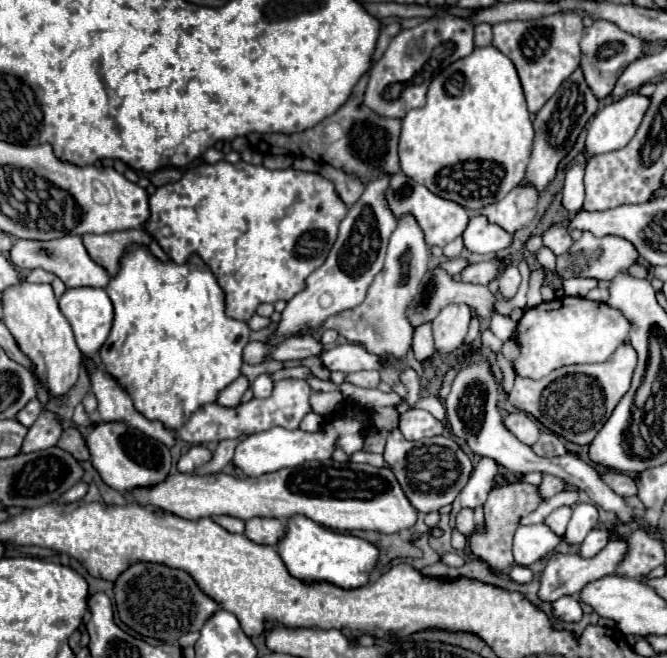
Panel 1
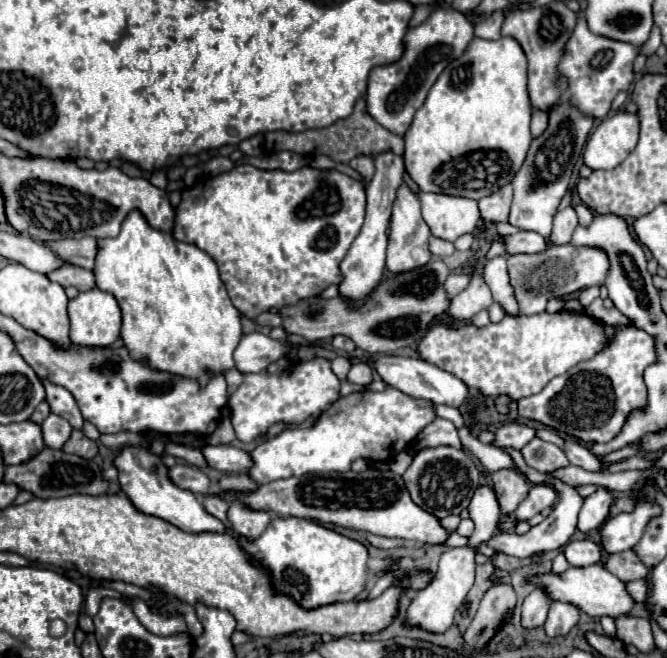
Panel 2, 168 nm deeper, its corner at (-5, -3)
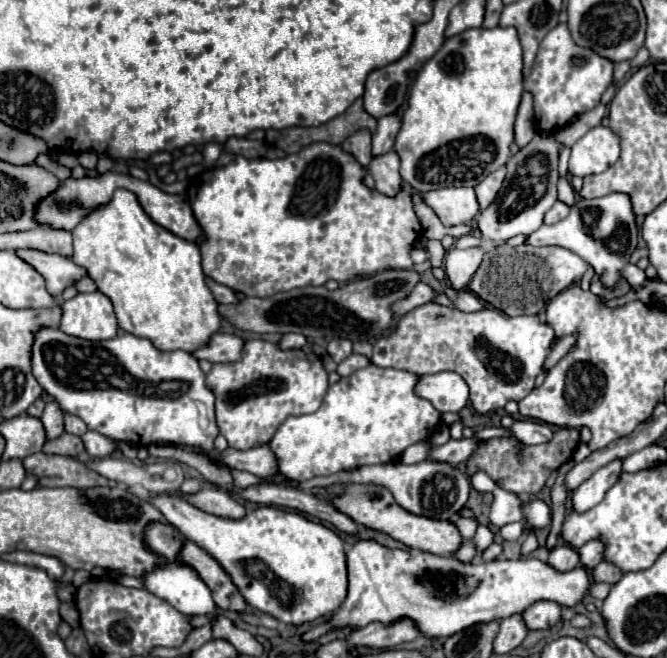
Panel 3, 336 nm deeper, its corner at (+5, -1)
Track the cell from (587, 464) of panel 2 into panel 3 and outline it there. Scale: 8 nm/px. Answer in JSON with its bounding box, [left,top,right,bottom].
[512,419,554,445]

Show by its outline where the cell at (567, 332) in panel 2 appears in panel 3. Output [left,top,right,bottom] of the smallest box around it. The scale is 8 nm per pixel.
[372,301,554,415]

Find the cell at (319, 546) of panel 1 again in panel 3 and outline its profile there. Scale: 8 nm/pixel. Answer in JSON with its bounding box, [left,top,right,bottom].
[148,495,346,623]

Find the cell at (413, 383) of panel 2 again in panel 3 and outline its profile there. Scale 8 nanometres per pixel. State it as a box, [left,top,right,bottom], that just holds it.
[414,371,468,413]

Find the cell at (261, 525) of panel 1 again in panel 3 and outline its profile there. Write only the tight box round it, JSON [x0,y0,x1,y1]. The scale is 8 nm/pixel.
[184,485,246,519]

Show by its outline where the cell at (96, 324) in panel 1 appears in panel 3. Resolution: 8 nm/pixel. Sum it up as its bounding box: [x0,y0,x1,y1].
[60,293,118,341]

